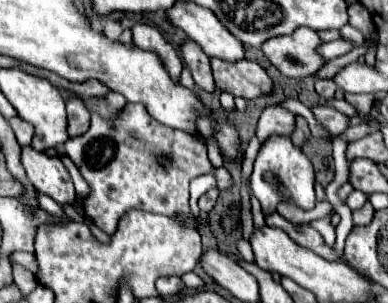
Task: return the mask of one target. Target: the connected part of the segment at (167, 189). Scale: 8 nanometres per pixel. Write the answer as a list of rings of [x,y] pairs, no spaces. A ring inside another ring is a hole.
[[[126,102],[122,114],[112,120],[92,114],[90,130],[70,138],[64,148],[90,186],[90,194],[84,198],[84,214],[108,236],[116,232],[122,214],[132,208],[192,220],[194,212],[188,204],[188,184],[196,176],[214,174],[220,190],[232,186],[226,168],[214,168],[208,160],[206,144],[200,136],[162,126],[158,120],[150,118],[144,104]],[[162,160],[166,160],[166,164],[162,164]]]

